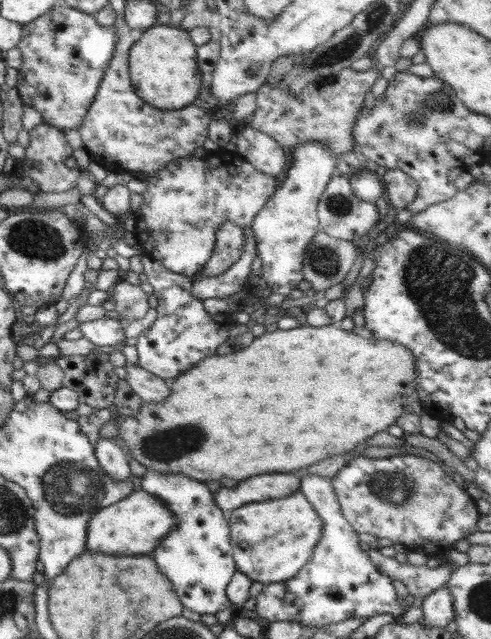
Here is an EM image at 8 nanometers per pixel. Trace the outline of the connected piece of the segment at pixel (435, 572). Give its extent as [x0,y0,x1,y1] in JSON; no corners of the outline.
[367,547,457,597]

